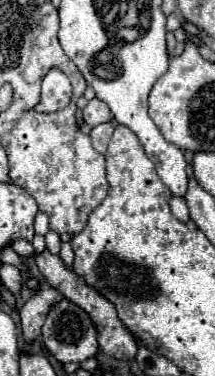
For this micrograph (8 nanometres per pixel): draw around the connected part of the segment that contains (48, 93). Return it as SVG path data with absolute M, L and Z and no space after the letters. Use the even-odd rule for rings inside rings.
M53 68L45 80L43 80L43 88L41 88L41 102L37 104L37 110L41 112L55 112L61 110L69 104L71 100L71 84L69 78Z

